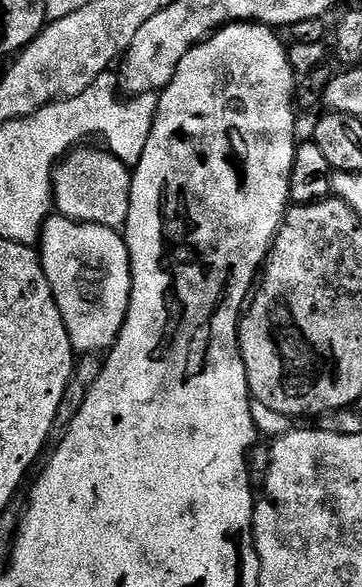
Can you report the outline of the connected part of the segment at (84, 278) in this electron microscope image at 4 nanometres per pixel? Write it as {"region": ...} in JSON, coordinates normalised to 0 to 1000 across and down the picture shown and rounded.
{"region":[[[155,361],[122,378],[105,431],[116,457],[127,463],[127,477],[138,477],[160,532],[171,532],[171,545],[182,552],[202,598],[232,606],[265,606],[307,596],[320,588],[320,574],[337,566],[337,552],[354,537],[365,503],[365,445],[340,397],[329,390],[282,382],[207,378]]]}

